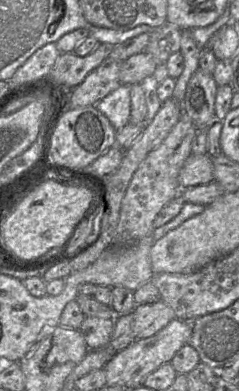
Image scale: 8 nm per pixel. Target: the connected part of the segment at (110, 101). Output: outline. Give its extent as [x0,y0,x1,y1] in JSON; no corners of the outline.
[94,84,130,131]

